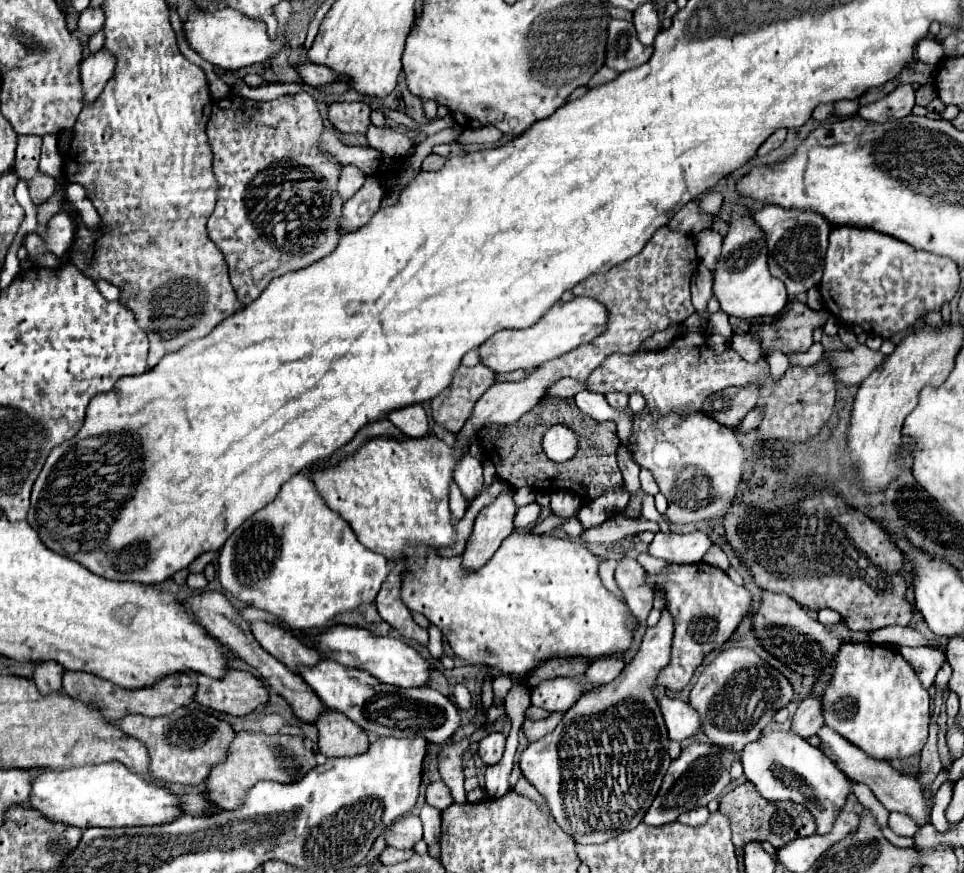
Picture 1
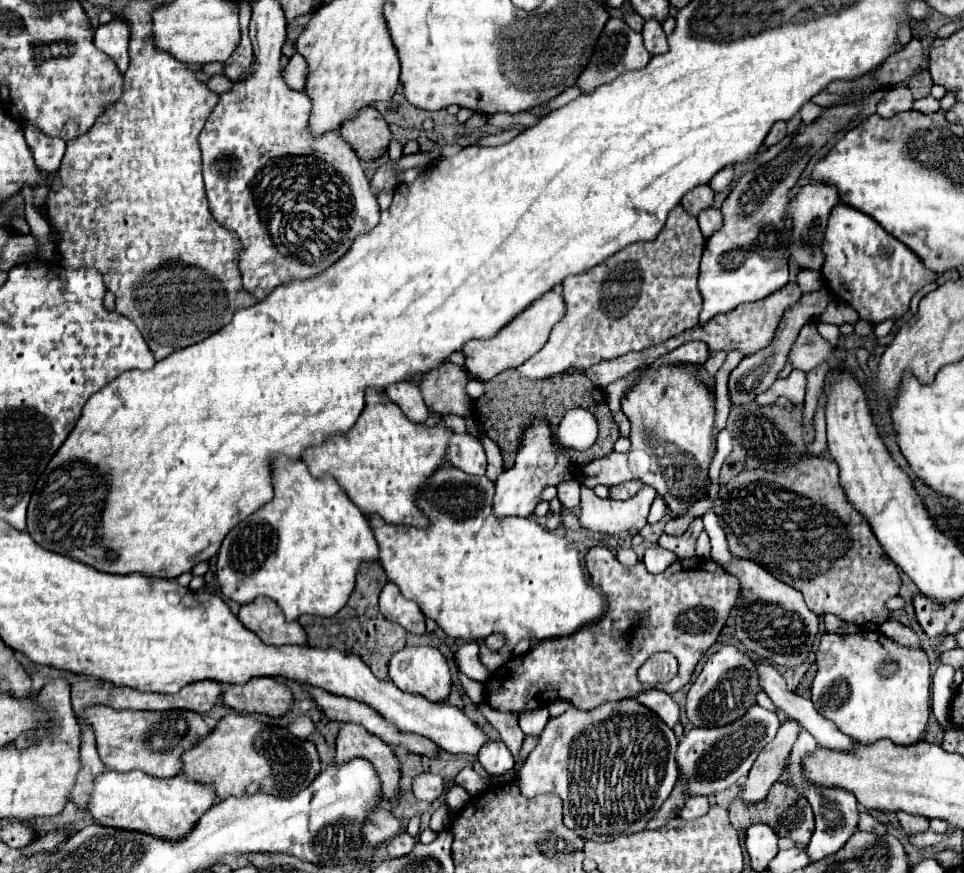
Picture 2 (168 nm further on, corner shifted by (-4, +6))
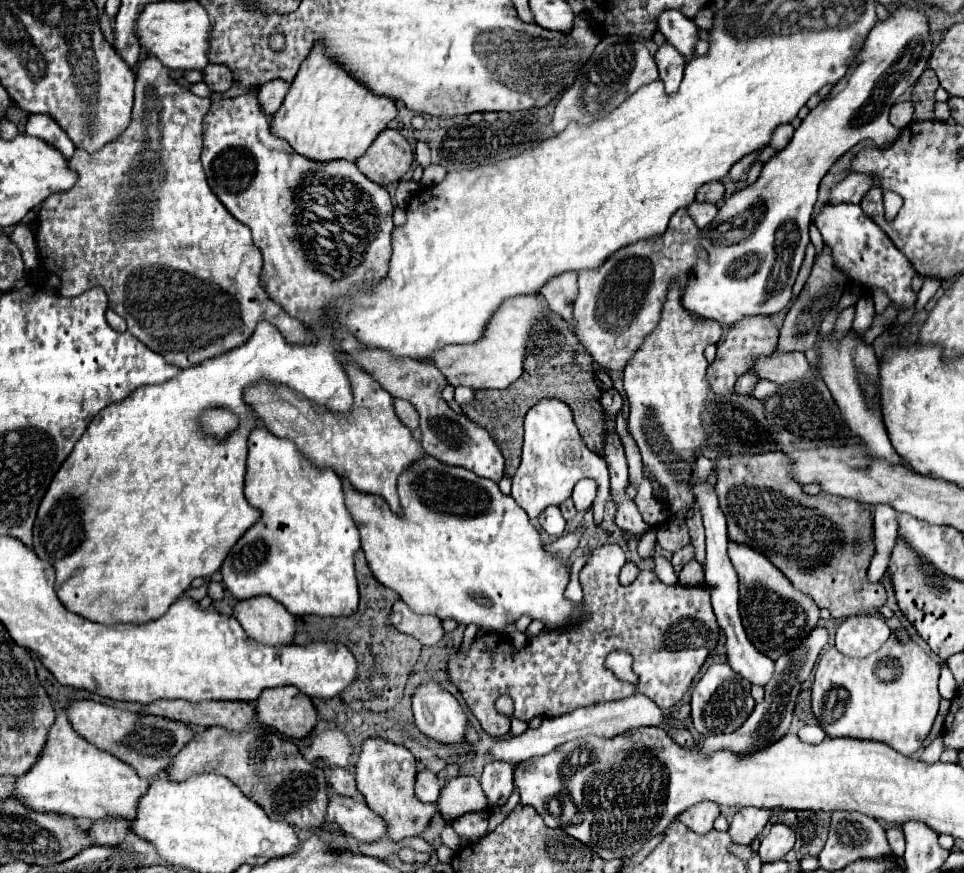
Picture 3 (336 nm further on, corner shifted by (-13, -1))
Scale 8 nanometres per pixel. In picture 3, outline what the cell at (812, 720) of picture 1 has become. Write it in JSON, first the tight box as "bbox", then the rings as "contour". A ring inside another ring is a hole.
{"bbox":[729,808,771,846],"contour":[[[743,808],[733,816],[733,822],[729,826],[729,834],[733,844],[749,846],[765,828],[767,820],[771,816],[771,810],[761,808]]]}

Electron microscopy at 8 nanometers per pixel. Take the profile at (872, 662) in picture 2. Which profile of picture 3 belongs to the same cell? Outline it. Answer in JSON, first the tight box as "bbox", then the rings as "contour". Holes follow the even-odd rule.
{"bbox":[811,634,941,756],"contour":[[[895,634],[865,658],[851,658],[829,648],[817,664],[811,686],[813,714],[827,736],[877,740],[911,756],[923,746],[935,722],[941,702],[937,690],[940,672],[939,662],[915,642],[901,642]]]}

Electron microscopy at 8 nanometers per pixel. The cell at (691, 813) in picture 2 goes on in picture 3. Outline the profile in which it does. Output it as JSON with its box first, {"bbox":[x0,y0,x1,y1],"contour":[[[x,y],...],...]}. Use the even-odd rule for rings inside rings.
{"bbox":[677,802,719,834],"contour":[[[703,802],[703,804],[695,804],[693,808],[681,812],[677,820],[697,834],[705,834],[713,830],[713,822],[717,820],[717,816],[719,816],[719,806],[713,802]]]}

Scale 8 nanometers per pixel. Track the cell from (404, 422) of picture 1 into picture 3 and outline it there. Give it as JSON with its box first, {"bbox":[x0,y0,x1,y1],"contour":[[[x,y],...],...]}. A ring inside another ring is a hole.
{"bbox":[395,400,419,430],"contour":[[[395,400],[395,414],[397,418],[409,428],[409,430],[415,430],[419,426],[419,416],[415,412],[415,408],[405,402],[405,400]]]}

